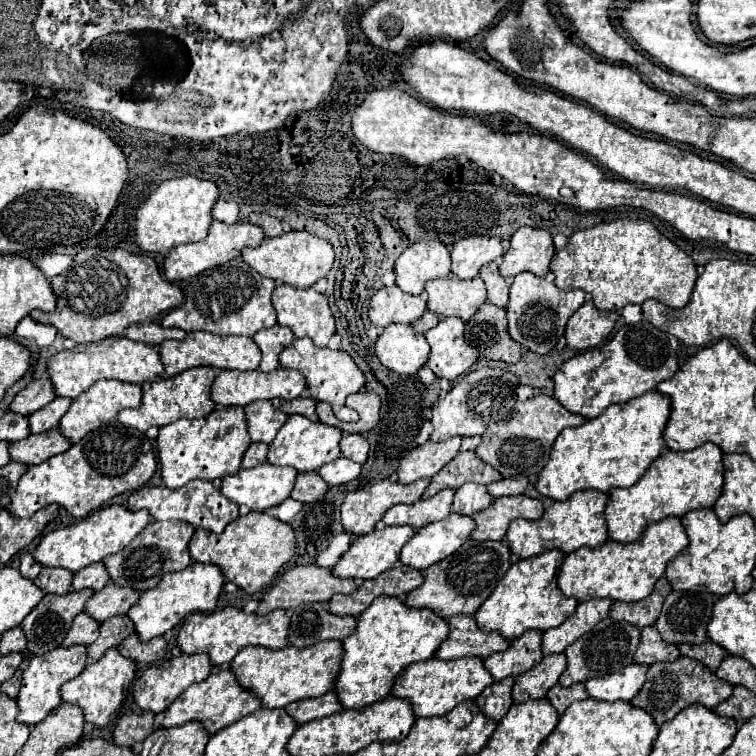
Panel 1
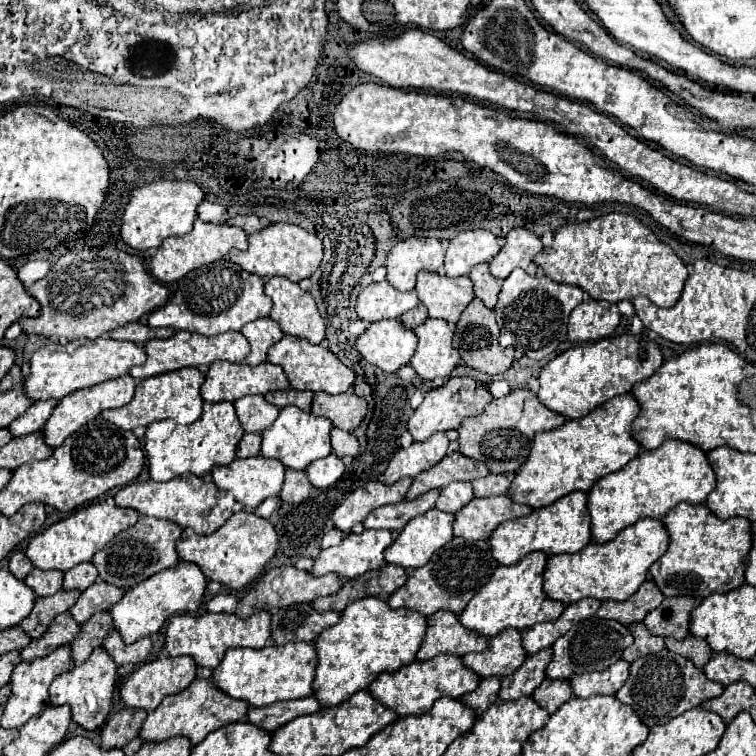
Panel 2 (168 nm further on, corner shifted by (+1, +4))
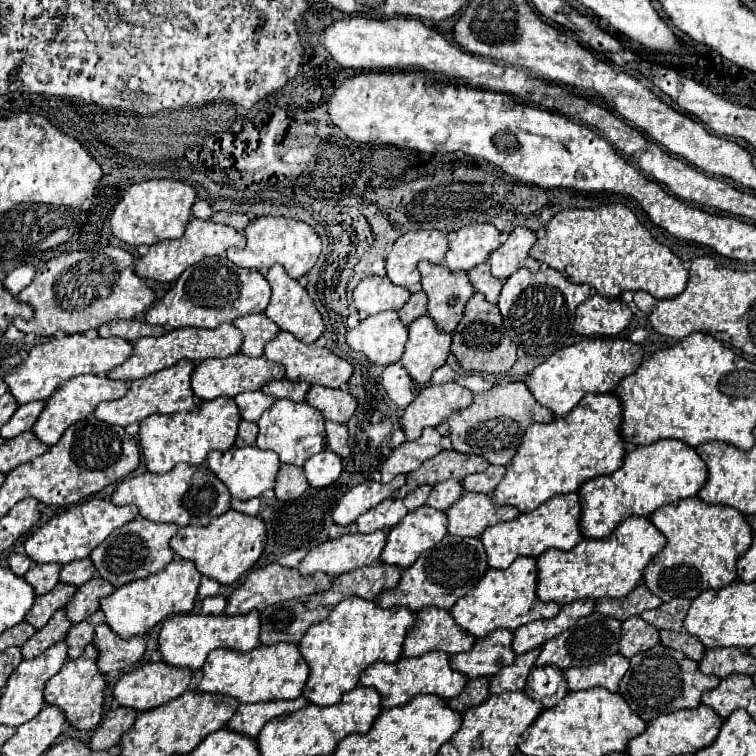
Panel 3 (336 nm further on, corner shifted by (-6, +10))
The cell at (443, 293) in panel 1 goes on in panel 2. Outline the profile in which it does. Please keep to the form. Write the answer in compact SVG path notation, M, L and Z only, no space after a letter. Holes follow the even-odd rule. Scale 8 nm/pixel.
M420 272L416 294L428 308L430 318L442 318L450 324L456 324L460 314L474 300L474 284L470 276L448 278L446 274Z

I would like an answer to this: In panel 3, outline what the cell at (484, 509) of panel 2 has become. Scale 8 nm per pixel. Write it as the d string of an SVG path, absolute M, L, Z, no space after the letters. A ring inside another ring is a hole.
M465 492L447 514L447 532L453 536L479 536L487 526L507 522L519 516L513 506L493 506L487 494L469 494Z

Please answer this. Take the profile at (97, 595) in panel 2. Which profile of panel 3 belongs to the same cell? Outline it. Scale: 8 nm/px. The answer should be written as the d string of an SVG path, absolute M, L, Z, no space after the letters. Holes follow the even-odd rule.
M93 578L89 582L85 582L83 586L77 588L77 592L71 596L71 600L65 606L67 618L77 624L83 622L87 616L91 616L93 612L99 610L99 598L109 596L115 588L105 582L103 578Z

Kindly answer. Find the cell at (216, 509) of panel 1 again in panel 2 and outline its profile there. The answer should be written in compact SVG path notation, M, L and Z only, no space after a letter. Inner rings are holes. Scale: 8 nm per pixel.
M184 474L170 482L154 482L154 480L132 482L120 488L114 500L116 500L116 506L134 508L144 516L164 518L180 524L182 528L194 528L196 532L202 532L202 534L210 534L218 526L222 526L224 520L232 516L232 506L234 506L234 496L230 496L230 492L218 490L212 482L206 482L204 478L194 474Z

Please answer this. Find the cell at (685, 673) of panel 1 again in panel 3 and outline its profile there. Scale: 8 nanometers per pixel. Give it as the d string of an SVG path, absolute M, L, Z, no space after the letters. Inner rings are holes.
M661 644L653 646L647 652L639 652L631 658L631 666L621 678L619 692L633 712L645 722L669 714L681 708L695 708L701 702L701 694L713 690L719 684L717 676L707 676L699 670L697 662L681 656L677 650L669 650Z

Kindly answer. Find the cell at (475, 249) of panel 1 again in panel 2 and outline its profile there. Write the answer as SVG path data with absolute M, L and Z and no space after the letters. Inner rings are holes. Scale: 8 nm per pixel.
M488 230L460 232L446 250L446 274L466 276L480 262L490 262L500 252L498 238Z

